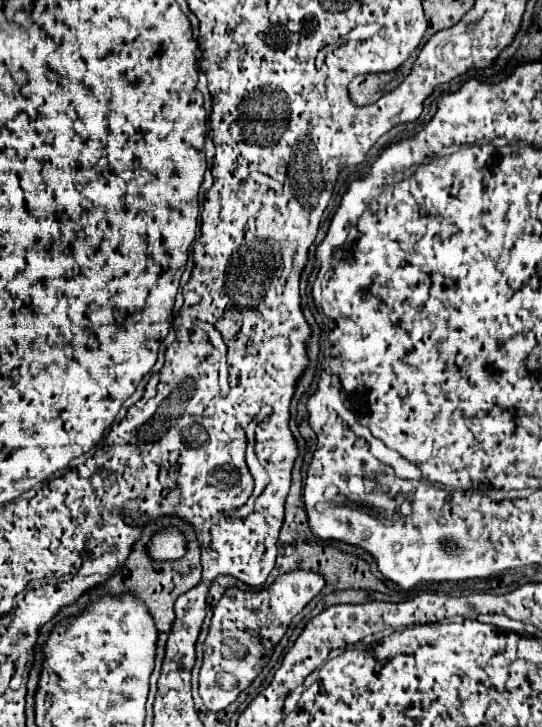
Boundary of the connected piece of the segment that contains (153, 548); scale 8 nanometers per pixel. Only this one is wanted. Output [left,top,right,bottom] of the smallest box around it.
[147,527,187,561]

